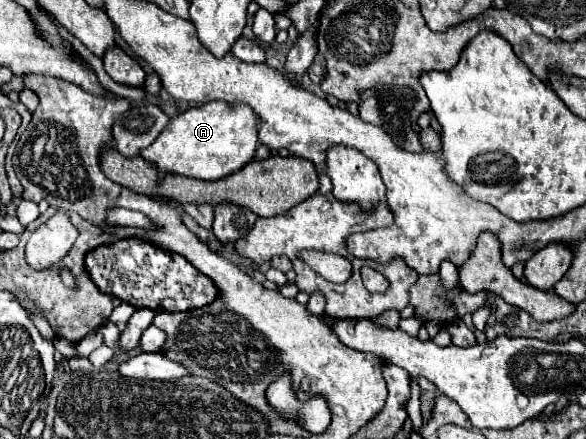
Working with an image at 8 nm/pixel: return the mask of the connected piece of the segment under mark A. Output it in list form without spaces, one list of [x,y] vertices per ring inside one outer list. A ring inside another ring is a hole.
[[[226,101],[192,107],[168,121],[158,139],[140,155],[158,165],[160,173],[178,173],[194,179],[222,179],[254,159],[258,147],[258,121],[248,105],[228,105]]]

